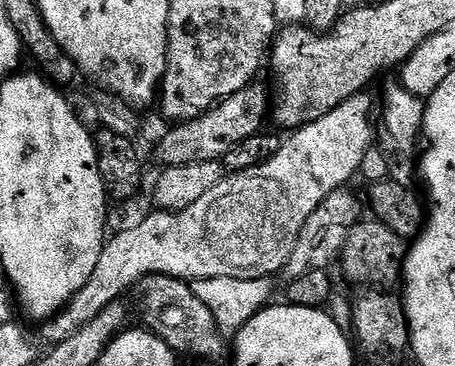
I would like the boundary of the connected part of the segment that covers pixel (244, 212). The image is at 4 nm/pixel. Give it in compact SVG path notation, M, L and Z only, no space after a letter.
M364 92L355 94L350 100L346 100L338 108L334 108L334 112L326 112L326 116L322 116L322 120L314 120L310 125L300 127L291 136L285 137L281 141L280 150L273 158L266 160L261 166L255 166L237 174L228 174L217 186L210 188L210 192L206 192L206 196L202 196L202 200L197 200L195 204L190 204L190 208L182 208L171 212L152 212L149 218L142 219L137 226L132 226L129 230L120 230L113 238L111 235L105 241L102 256L98 256L98 265L94 268L94 272L90 272L90 280L72 297L72 301L68 303L67 307L47 323L46 329L48 329L49 343L55 344L74 336L86 324L90 324L90 320L94 320L94 316L98 316L98 312L102 312L102 308L106 308L111 302L121 301L125 297L123 294L131 286L133 289L142 279L149 278L151 274L165 274L171 278L183 278L185 280L217 278L218 276L230 276L234 280L258 280L259 278L272 278L279 275L283 271L284 265L290 260L290 252L294 252L294 244L298 244L298 232L302 232L302 224L306 224L306 220L310 220L310 212L314 212L314 208L318 208L318 204L322 204L322 200L326 196L330 196L330 192L347 187L351 183L348 181L356 173L357 177L365 165L363 162L364 157L368 154L368 145L371 144L372 146L374 142L372 118L368 115L372 110L372 102L367 98L368 96Z

